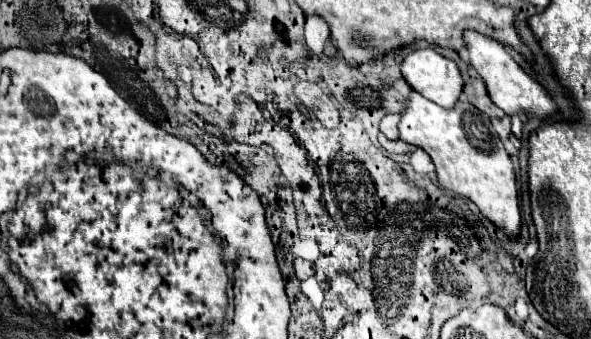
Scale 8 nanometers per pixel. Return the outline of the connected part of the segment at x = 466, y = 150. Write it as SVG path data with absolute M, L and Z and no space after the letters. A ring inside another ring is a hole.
M412 92L398 128L400 140L410 142L430 154L442 188L470 198L478 210L508 238L520 236L522 216L518 206L514 164L488 116L466 100L458 100L454 108L446 110L418 92Z

